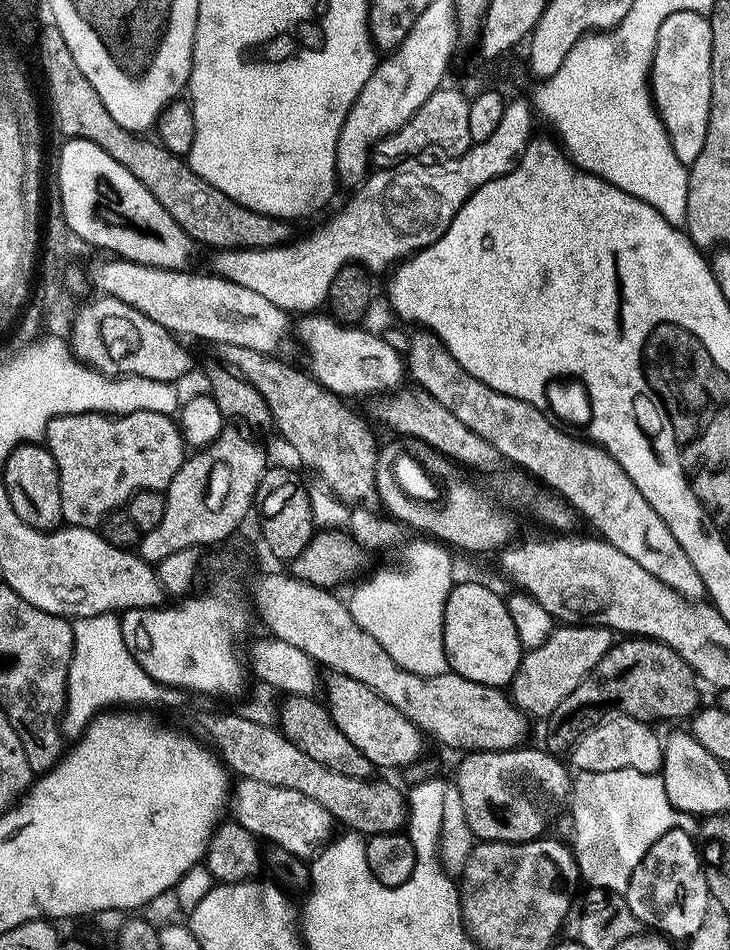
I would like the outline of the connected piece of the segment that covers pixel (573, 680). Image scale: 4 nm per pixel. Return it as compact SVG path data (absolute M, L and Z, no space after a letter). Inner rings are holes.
M562 626L555 629L543 646L531 649L520 661L519 672L510 685L513 703L531 717L551 719L554 710L564 704L566 698L574 694L578 686L597 668L605 654L612 649L613 643L613 633L602 626Z

